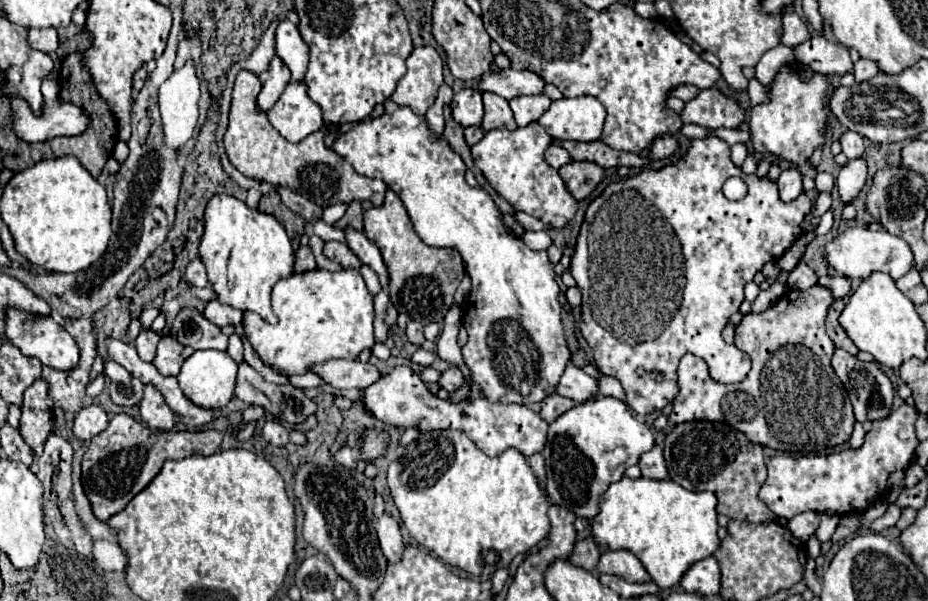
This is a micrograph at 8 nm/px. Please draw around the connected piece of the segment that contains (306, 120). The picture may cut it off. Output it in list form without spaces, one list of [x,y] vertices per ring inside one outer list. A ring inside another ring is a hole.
[[[290,82],[268,112],[270,124],[292,144],[304,140],[324,126],[322,110],[306,94],[302,82]]]

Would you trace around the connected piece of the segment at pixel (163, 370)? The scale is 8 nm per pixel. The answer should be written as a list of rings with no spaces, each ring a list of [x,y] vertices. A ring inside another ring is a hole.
[[[162,336],[160,344],[158,344],[158,354],[154,358],[154,366],[162,376],[178,376],[180,366],[184,362],[182,356],[184,346],[178,344],[178,340],[174,336]]]

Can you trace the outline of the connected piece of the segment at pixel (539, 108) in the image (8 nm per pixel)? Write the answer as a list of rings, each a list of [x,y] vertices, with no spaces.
[[[536,94],[536,96],[516,96],[510,100],[510,108],[514,112],[516,124],[528,126],[532,122],[536,122],[548,108],[550,108],[552,100],[544,94]]]

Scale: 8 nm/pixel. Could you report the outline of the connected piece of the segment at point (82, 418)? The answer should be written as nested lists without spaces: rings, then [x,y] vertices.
[[[86,406],[82,408],[74,418],[74,436],[82,442],[92,440],[96,434],[104,432],[108,428],[108,416],[102,406]]]

